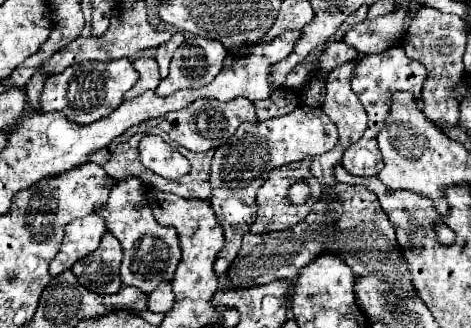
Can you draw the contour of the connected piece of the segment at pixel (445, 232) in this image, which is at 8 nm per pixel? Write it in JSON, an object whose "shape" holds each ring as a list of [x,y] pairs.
{"shape":[[[434,223],[434,233],[436,233],[436,239],[438,239],[440,243],[446,243],[446,245],[454,243],[454,231],[452,231],[448,225],[444,225],[444,223]]]}

